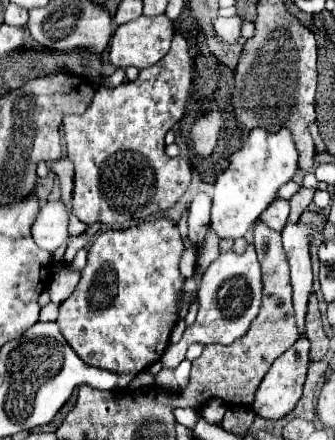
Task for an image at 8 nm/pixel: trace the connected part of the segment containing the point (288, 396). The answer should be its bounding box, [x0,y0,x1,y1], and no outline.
[252,337,310,419]

